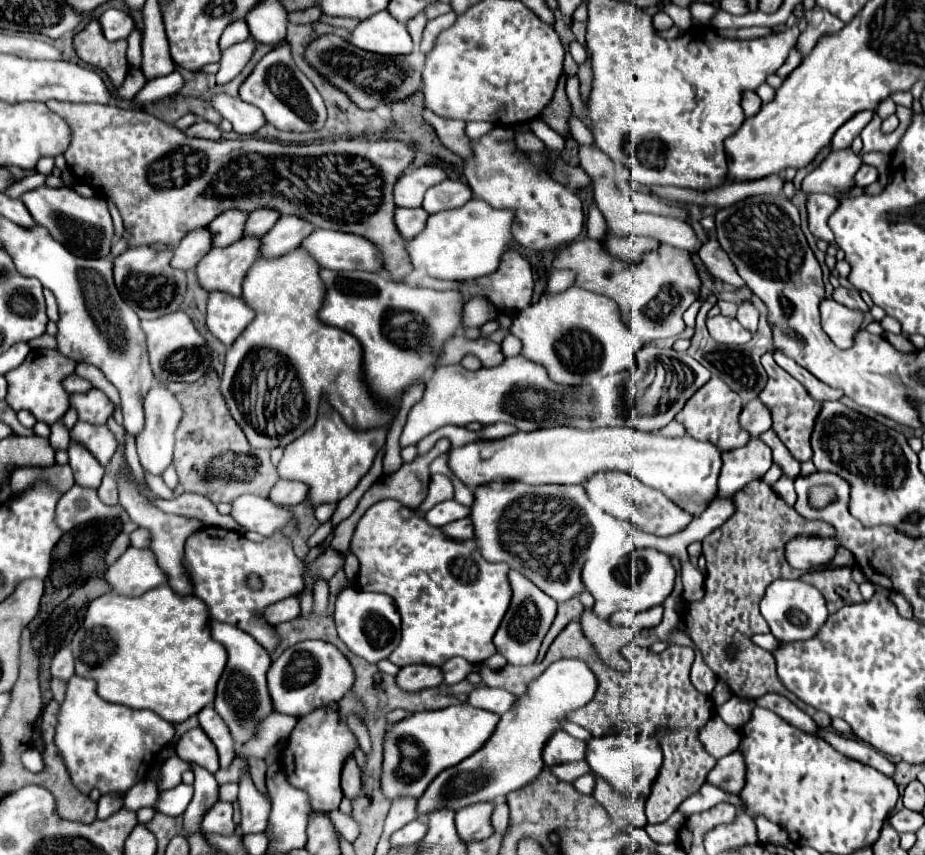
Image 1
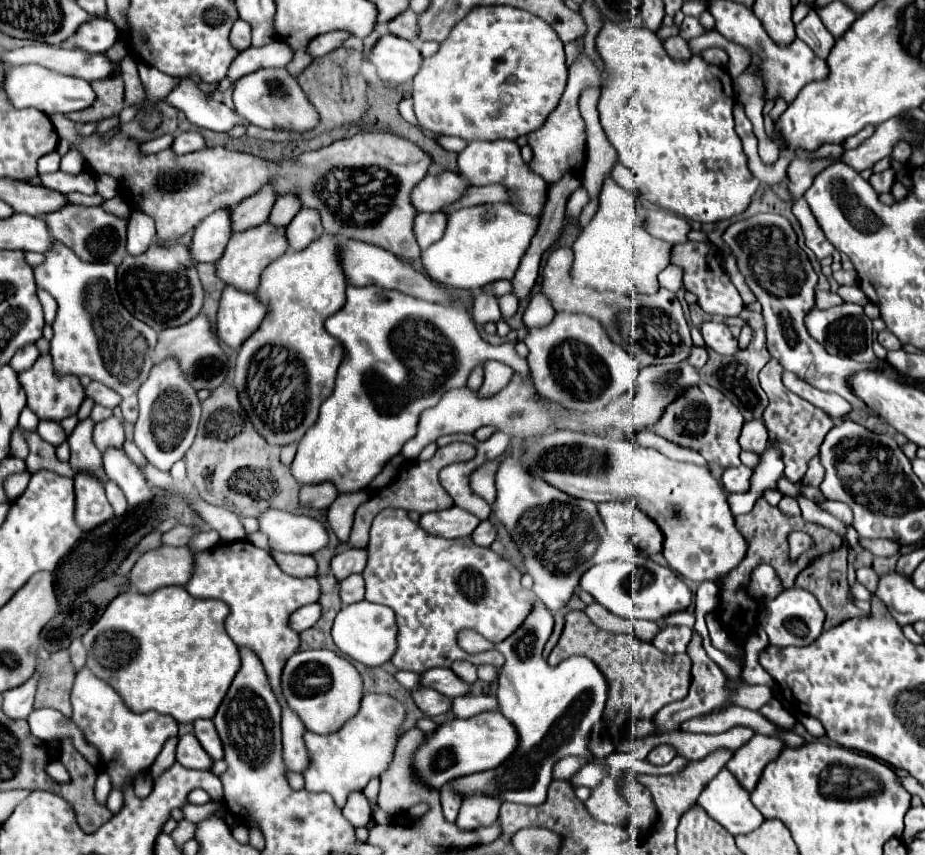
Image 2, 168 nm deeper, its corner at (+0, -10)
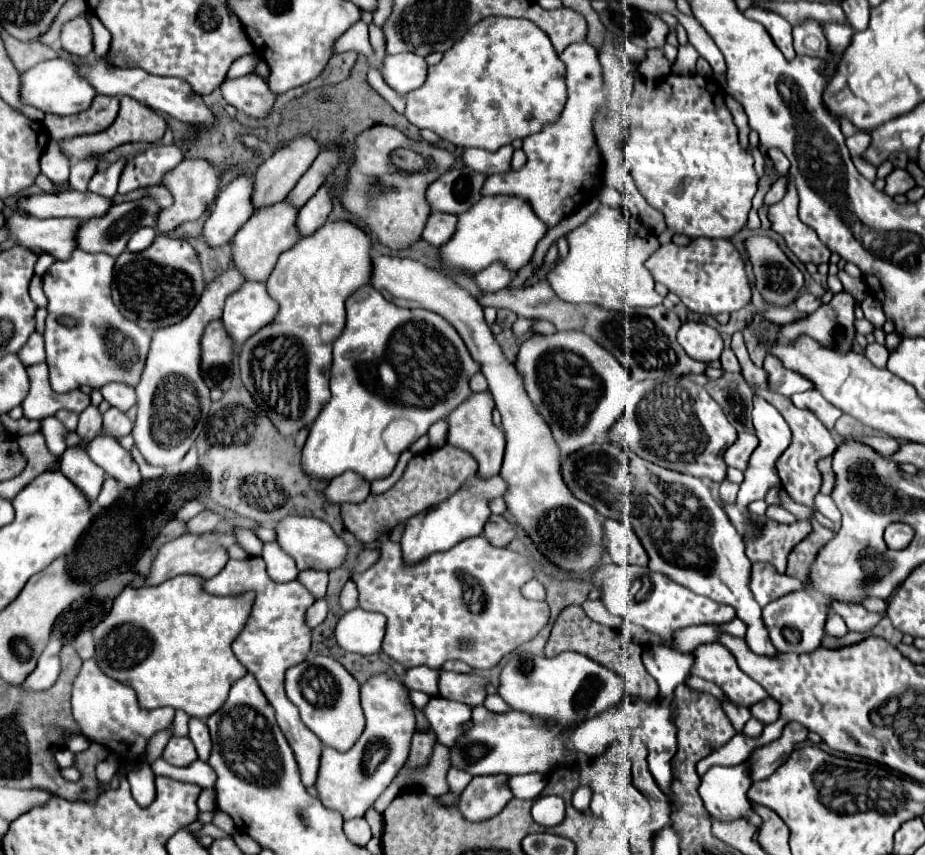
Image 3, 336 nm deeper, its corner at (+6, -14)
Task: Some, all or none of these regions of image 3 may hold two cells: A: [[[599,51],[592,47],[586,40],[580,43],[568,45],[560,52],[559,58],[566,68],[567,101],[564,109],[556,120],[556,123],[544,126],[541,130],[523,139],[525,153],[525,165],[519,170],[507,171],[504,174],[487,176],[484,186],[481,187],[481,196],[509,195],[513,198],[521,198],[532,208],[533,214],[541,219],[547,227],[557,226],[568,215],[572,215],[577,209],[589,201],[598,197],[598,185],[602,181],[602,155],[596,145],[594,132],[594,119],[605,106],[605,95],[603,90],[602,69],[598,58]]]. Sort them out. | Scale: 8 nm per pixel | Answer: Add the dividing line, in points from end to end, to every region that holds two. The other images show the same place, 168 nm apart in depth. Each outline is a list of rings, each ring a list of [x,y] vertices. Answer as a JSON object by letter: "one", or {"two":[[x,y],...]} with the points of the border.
{"A":"one"}

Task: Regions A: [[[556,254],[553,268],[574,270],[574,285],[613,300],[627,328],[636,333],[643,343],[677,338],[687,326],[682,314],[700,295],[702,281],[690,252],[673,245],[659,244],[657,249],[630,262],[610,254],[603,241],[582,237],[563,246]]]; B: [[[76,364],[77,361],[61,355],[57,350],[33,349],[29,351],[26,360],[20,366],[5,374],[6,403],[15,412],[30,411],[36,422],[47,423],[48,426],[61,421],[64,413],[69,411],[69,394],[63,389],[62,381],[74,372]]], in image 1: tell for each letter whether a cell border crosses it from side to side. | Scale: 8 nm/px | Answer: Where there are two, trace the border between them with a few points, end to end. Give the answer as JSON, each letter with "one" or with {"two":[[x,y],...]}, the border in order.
{"A":"one","B":"one"}

